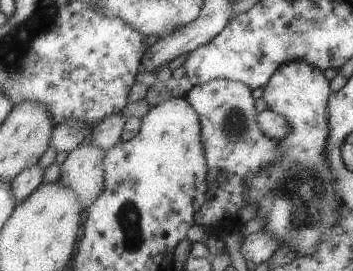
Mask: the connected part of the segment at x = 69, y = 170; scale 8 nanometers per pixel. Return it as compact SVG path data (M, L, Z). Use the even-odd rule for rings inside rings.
M86 142L60 165L58 182L74 188L87 209L105 190L105 157L108 150Z

